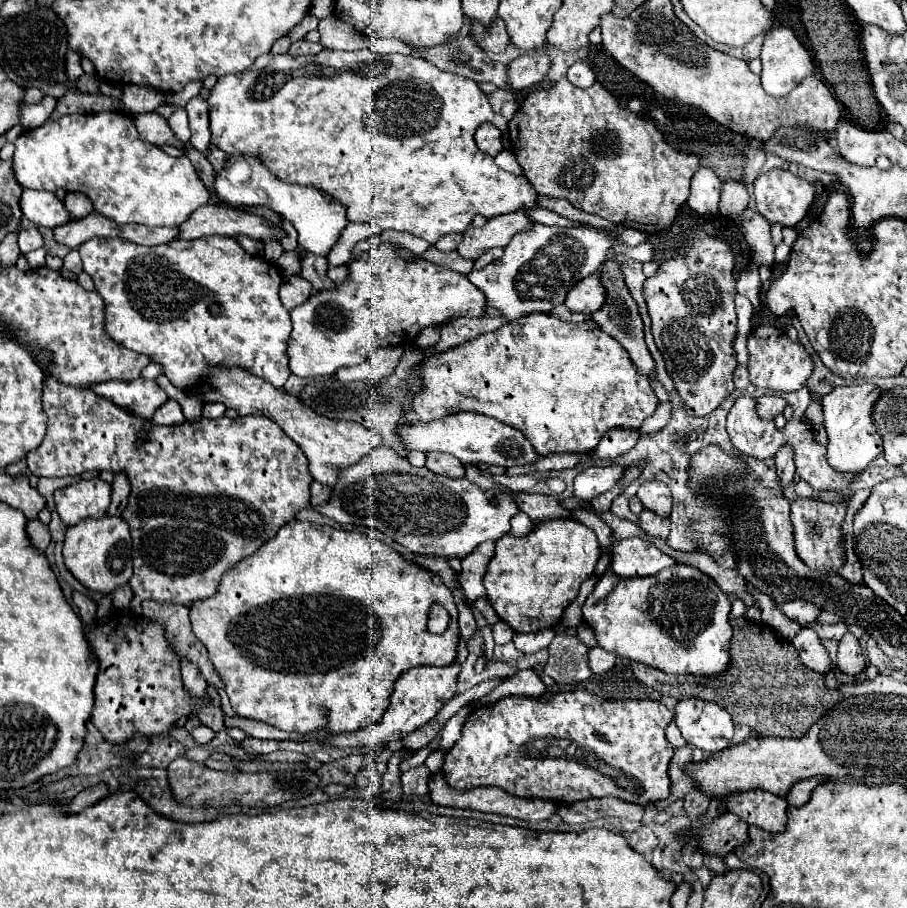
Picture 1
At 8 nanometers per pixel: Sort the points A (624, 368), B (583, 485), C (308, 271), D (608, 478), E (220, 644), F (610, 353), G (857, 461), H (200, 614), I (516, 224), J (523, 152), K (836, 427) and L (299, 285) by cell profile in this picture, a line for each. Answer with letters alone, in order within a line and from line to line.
A F
B D
C
E H
G K
I
J
L

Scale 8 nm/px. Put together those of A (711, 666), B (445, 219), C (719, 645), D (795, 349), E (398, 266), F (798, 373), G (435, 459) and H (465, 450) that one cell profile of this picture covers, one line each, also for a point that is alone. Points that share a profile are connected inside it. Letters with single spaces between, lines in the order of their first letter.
A C
B
D F
E
G
H

